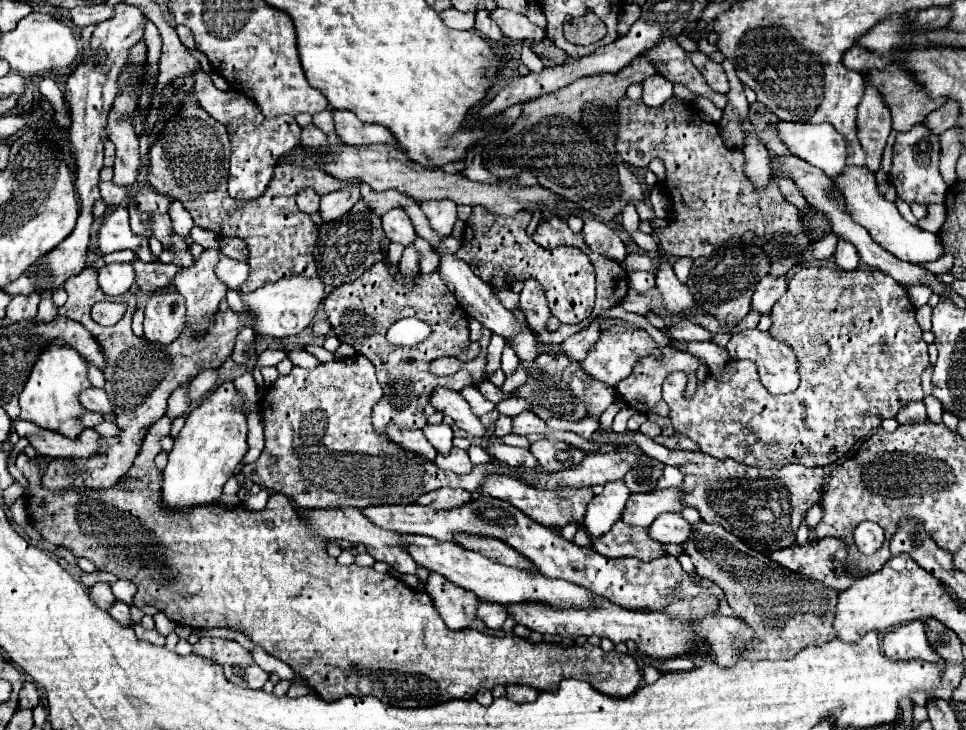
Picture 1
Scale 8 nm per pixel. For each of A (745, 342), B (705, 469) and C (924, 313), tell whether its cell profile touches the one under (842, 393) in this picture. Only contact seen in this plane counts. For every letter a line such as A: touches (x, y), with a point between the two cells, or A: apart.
A: touches (758, 372)
B: touches (758, 467)
C: touches (916, 320)

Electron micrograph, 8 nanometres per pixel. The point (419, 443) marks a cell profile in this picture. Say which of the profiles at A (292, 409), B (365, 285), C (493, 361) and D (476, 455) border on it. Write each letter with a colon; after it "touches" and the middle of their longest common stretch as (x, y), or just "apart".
A: touches (407, 449)
B: touches (399, 426)
C: apart
D: apart

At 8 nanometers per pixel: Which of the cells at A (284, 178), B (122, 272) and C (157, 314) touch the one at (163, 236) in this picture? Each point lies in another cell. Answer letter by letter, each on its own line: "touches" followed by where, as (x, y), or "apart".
A: touches (161, 193)
B: apart
C: apart

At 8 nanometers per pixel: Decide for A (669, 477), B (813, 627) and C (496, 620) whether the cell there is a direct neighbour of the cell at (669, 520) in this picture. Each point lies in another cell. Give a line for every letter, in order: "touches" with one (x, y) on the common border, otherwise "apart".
A: apart
B: touches (689, 534)
C: apart

